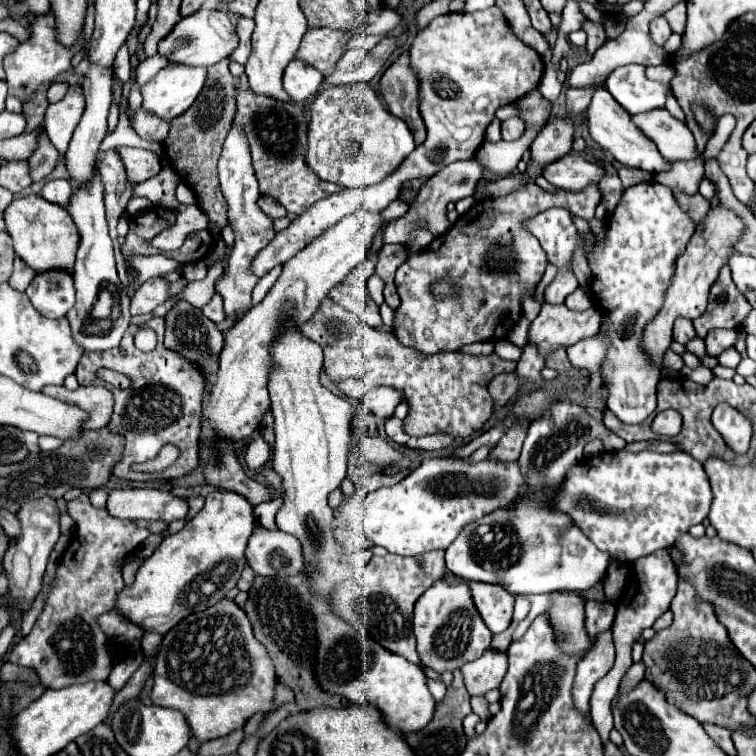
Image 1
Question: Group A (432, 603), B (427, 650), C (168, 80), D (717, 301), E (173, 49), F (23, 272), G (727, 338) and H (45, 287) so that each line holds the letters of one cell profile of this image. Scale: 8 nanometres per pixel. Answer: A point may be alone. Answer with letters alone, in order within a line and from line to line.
A B
C
D
E
F
G
H

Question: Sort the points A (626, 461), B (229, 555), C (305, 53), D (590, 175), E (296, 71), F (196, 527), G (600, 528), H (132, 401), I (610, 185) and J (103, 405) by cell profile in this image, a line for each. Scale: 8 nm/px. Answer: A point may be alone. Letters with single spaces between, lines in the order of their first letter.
A G
B F
C
D
E
H
I
J

